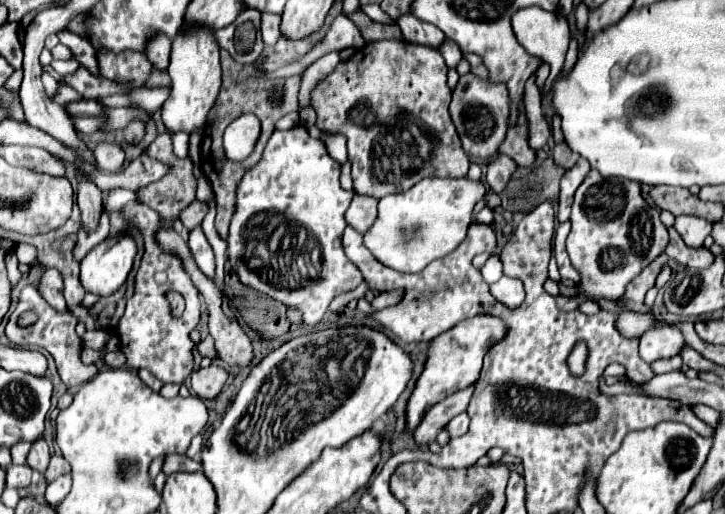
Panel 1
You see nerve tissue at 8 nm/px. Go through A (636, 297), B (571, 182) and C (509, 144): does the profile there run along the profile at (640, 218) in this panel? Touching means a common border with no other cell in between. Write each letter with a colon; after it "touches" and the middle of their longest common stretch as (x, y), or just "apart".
A: touches (639, 274)
B: touches (575, 192)
C: apart

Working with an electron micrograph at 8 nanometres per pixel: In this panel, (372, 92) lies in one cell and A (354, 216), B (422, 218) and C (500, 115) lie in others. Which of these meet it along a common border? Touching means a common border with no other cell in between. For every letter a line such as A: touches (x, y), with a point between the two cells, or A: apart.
A: touches (367, 194)
B: touches (421, 180)
C: touches (455, 126)

